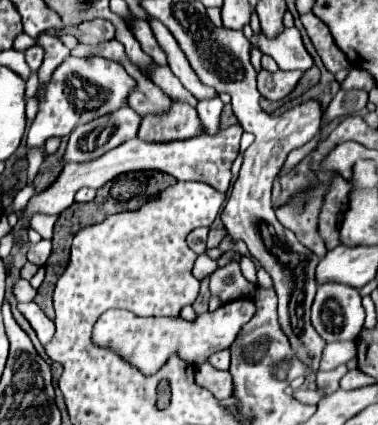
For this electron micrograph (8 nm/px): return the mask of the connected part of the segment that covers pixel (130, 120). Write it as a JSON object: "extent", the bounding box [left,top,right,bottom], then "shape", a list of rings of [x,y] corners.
{"extent":[64,104,142,162],"shape":[[[128,104],[72,130],[64,162],[88,162],[138,134],[142,116]]]}

